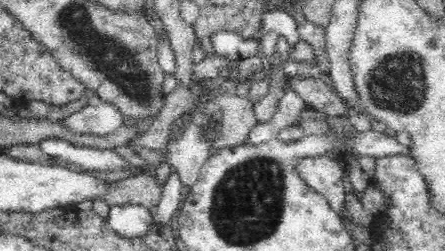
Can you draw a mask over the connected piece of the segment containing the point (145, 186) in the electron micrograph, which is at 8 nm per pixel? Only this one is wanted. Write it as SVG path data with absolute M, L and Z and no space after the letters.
M136 172L126 179L108 183L106 190L98 195L98 199L110 207L137 204L154 210L161 199L161 190L152 172Z

